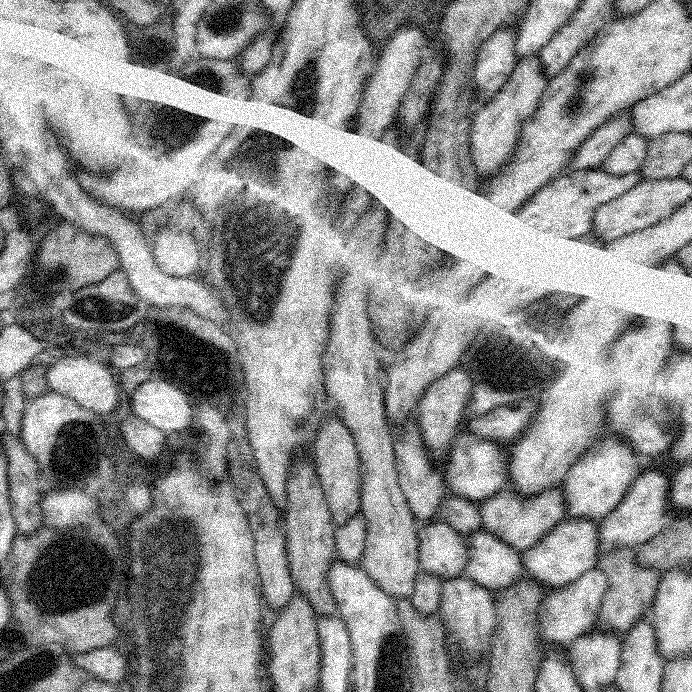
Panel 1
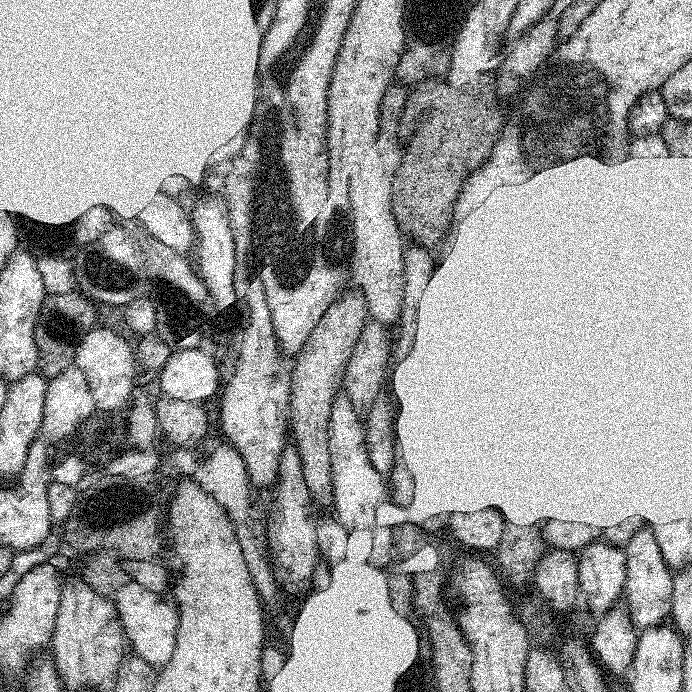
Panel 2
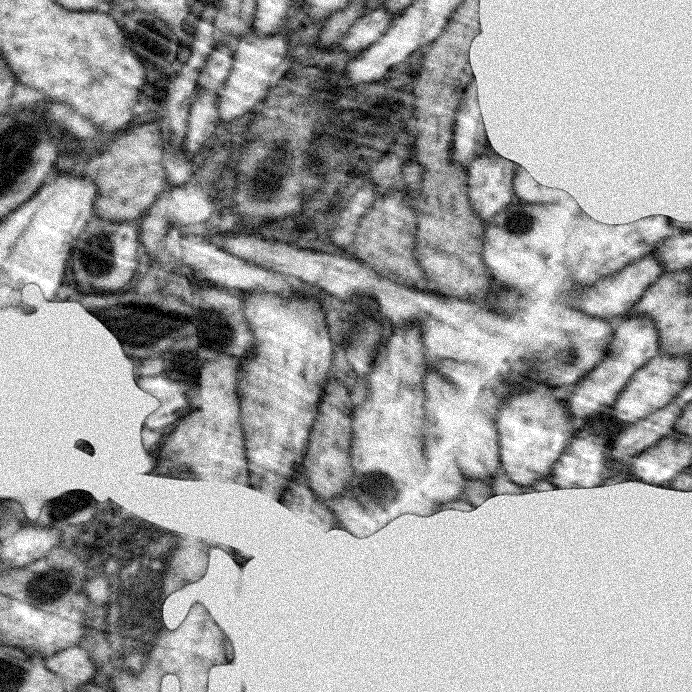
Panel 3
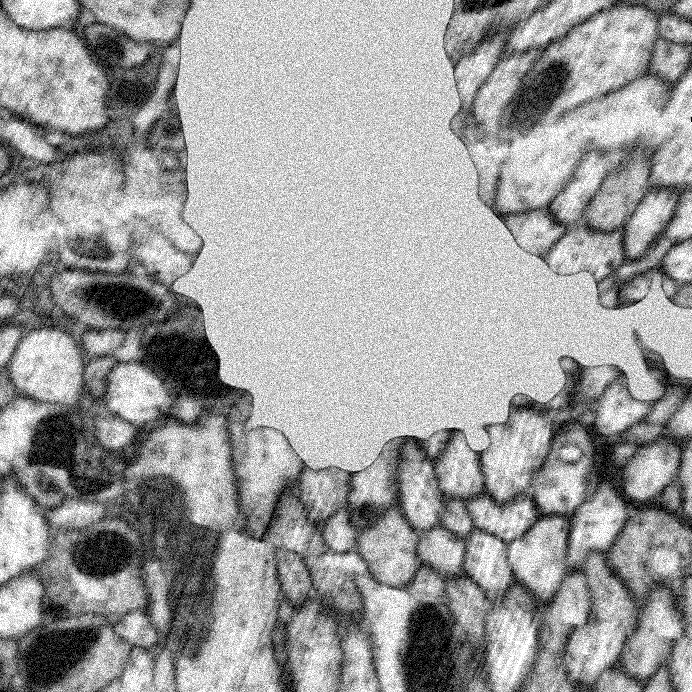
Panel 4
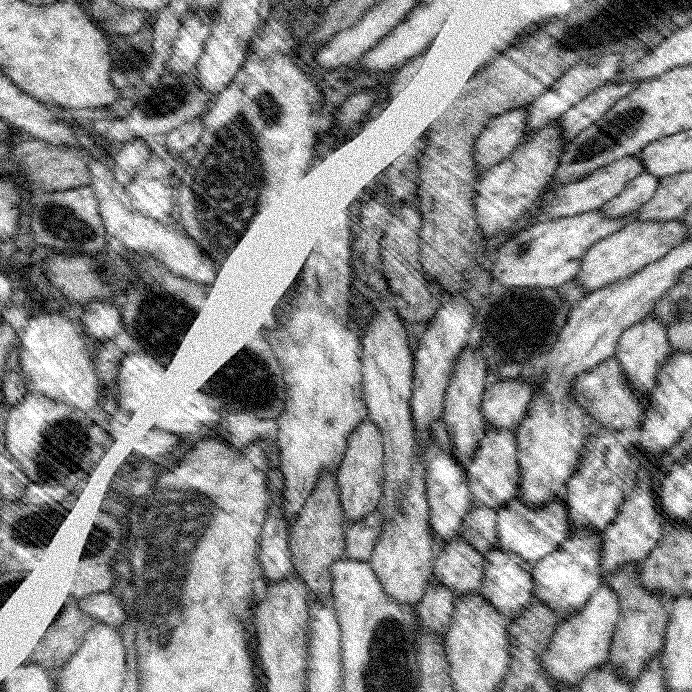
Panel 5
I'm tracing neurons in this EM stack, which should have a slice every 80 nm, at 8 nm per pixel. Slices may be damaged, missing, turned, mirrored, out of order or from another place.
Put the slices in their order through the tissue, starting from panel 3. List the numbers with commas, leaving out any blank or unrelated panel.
3, 4, 5, 1, 2

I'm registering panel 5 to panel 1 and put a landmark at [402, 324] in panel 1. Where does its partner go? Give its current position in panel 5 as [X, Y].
[425, 281]

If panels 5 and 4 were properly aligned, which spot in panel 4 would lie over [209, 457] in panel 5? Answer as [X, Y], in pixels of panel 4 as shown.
[168, 447]

